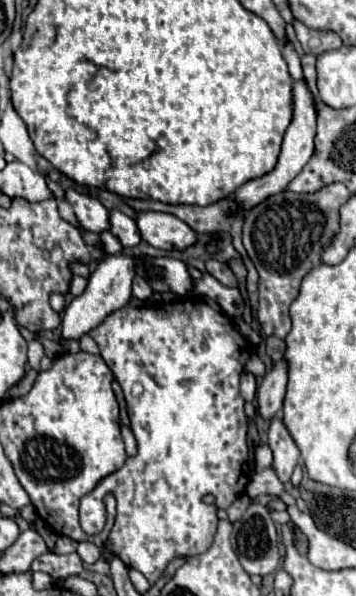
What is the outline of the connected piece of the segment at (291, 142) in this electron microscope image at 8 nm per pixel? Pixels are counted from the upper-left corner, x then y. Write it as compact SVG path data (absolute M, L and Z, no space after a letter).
M304 81L294 83L294 89L292 89L292 109L294 109L292 123L290 123L288 129L286 129L286 135L284 135L284 141L282 141L282 151L280 151L280 157L278 157L276 167L274 167L270 173L266 173L264 177L244 183L244 185L234 193L234 197L238 199L238 203L240 203L242 209L250 209L250 207L262 203L262 199L284 191L286 185L288 185L288 183L302 171L302 167L310 161L310 155L314 153L314 135L316 135L316 105L314 105L314 99L312 99L312 95L310 95L310 91L308 91L308 87L306 87Z

